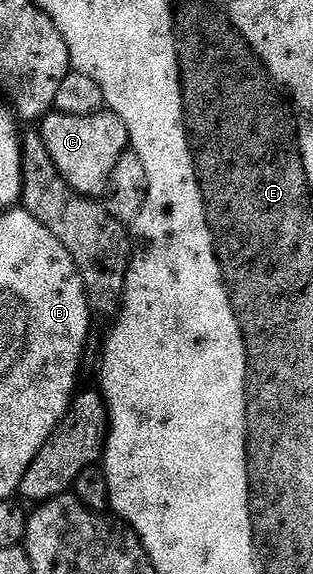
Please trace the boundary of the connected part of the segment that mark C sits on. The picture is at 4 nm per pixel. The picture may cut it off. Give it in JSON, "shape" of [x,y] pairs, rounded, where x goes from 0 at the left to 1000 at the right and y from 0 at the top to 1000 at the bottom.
{"shape":[[[163,195],[131,207],[128,232],[153,258],[153,272],[166,272],[166,286],[179,286],[192,307],[204,307],[240,334],[304,348],[323,347],[348,333],[371,286],[383,272],[406,267],[415,253],[403,218],[361,195],[294,202],[217,202]]]}

